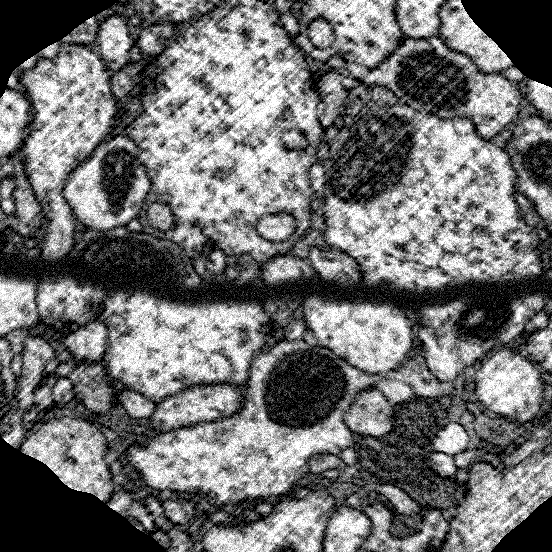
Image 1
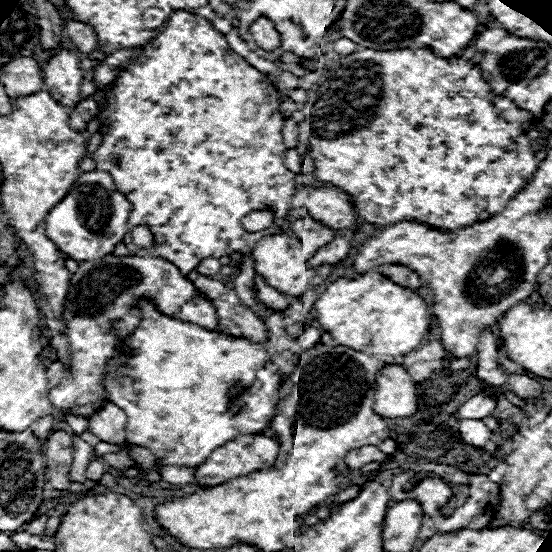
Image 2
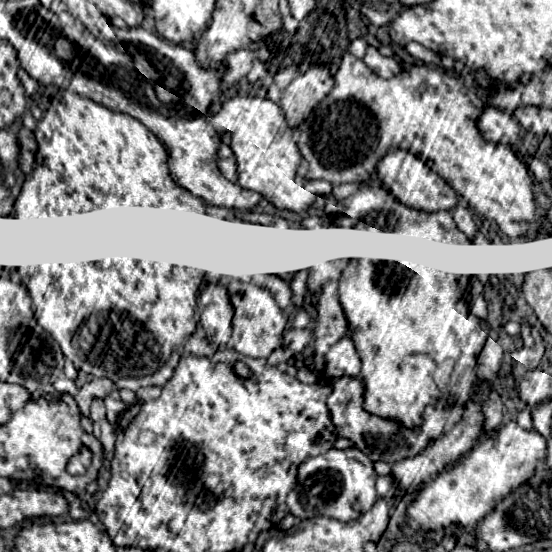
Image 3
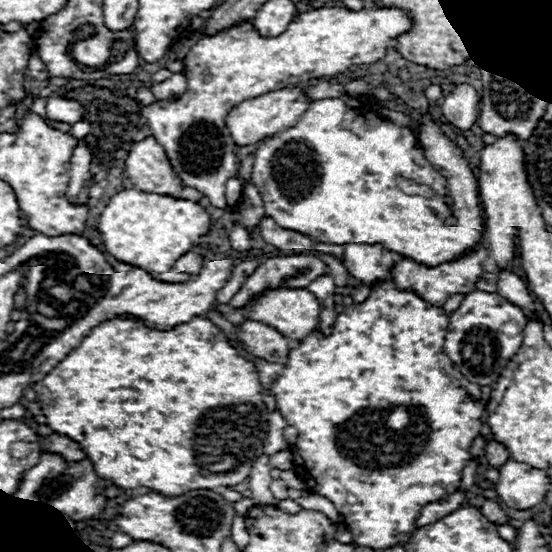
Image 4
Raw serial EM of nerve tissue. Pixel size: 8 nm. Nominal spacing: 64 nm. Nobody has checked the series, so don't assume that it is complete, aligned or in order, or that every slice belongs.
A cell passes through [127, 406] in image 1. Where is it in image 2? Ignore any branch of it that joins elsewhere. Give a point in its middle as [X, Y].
[177, 476]

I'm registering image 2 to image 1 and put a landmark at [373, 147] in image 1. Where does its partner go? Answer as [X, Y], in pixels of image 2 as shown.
[343, 89]

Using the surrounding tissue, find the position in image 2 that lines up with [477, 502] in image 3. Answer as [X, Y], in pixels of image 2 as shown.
[4, 336]

